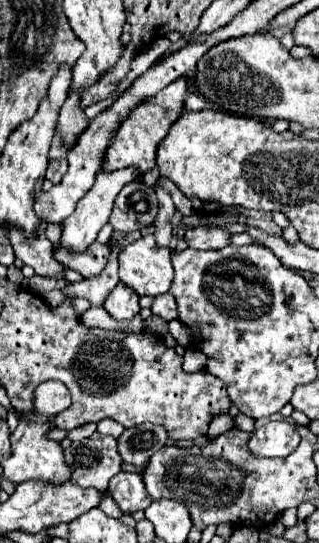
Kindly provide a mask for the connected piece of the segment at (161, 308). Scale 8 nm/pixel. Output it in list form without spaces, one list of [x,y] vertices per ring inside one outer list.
[[[163,293],[163,295],[159,295],[159,297],[155,297],[155,301],[153,301],[153,313],[155,315],[159,315],[161,319],[165,319],[165,321],[173,321],[173,319],[177,319],[177,305],[175,305],[175,297],[171,295],[171,293]]]

